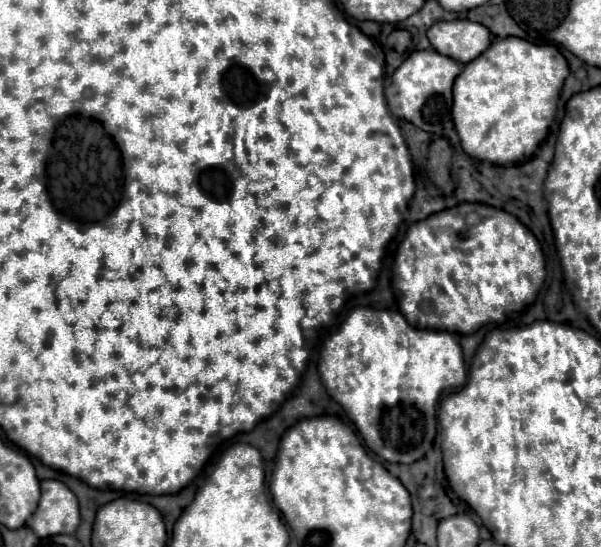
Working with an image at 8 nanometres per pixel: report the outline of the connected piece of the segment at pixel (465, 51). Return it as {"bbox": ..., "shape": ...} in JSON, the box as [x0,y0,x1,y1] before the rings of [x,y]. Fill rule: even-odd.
{"bbox":[427,19,491,63],"shape":[[[469,19],[437,21],[427,37],[435,51],[447,55],[459,63],[469,63],[479,57],[491,43],[491,33],[481,23]]]}

